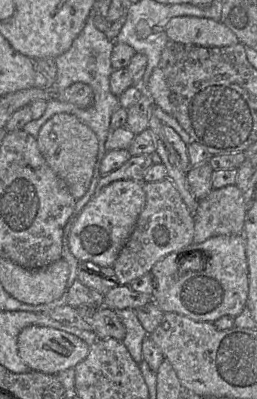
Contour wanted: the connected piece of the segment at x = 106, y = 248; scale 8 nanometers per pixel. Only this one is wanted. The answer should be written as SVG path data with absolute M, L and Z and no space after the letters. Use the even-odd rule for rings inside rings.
M116 180L94 194L75 221L69 236L71 253L80 263L113 267L121 249L131 236L146 202L144 182Z

